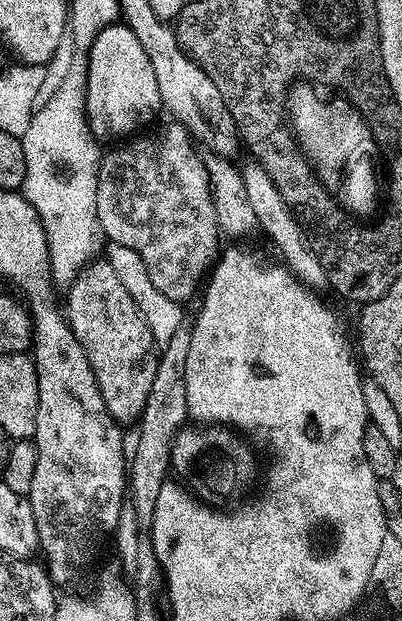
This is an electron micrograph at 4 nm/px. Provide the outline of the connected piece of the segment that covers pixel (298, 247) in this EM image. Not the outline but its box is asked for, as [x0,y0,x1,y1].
[241,161,326,288]

